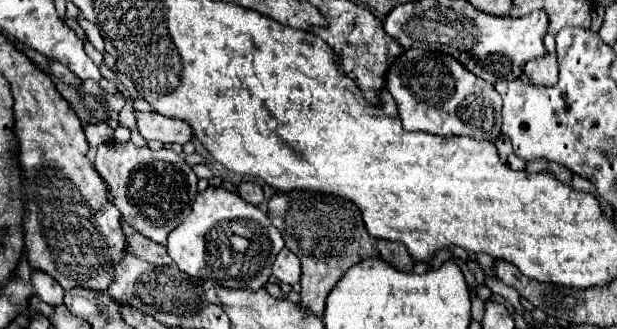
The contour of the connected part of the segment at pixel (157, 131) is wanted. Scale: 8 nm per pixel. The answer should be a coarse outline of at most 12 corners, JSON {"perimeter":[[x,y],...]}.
{"perimeter":[[135,112],[145,140],[185,144],[193,130],[177,118]]}

